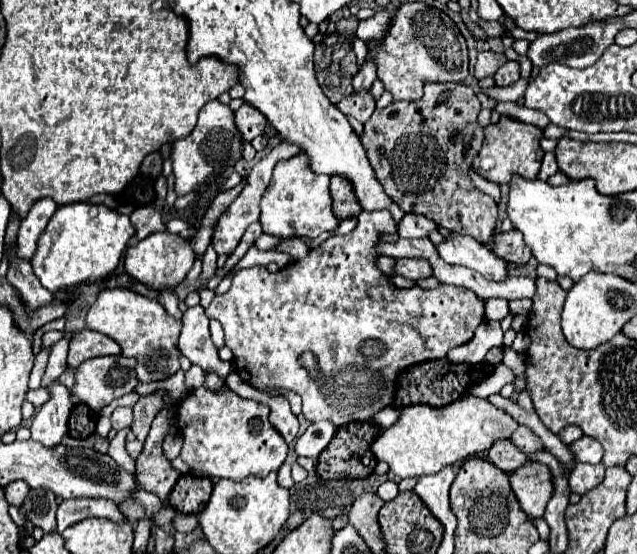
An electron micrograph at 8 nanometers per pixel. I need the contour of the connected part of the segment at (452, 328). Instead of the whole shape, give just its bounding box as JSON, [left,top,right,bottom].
[205,212,485,426]

